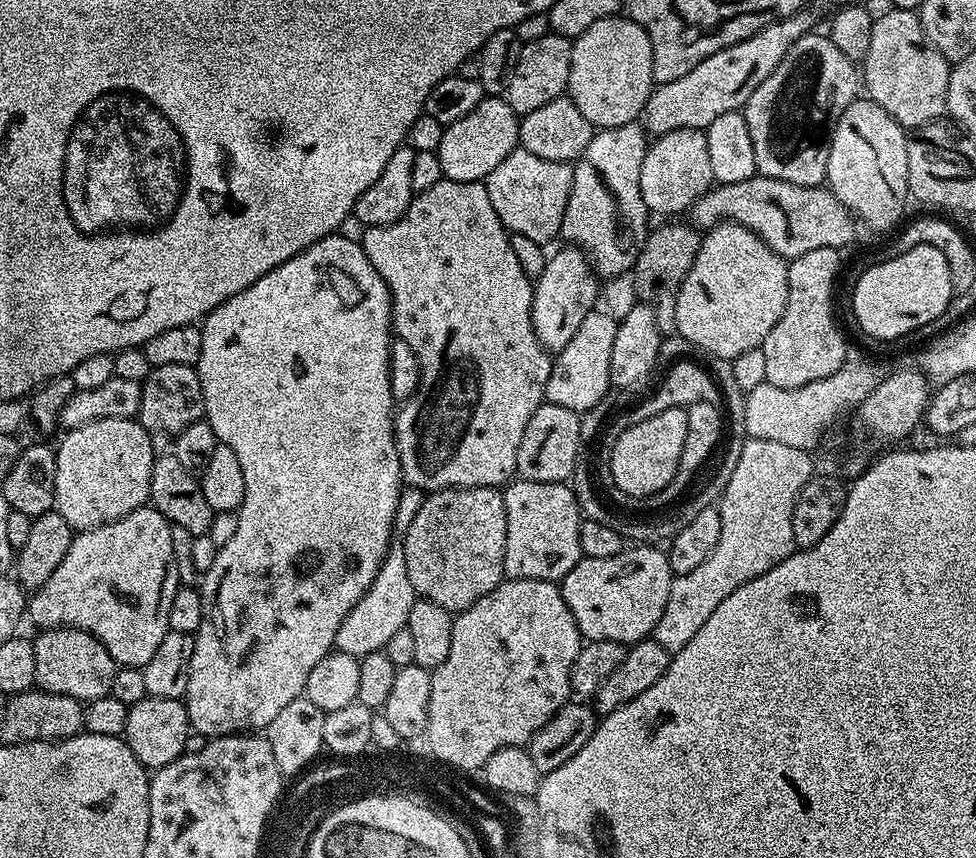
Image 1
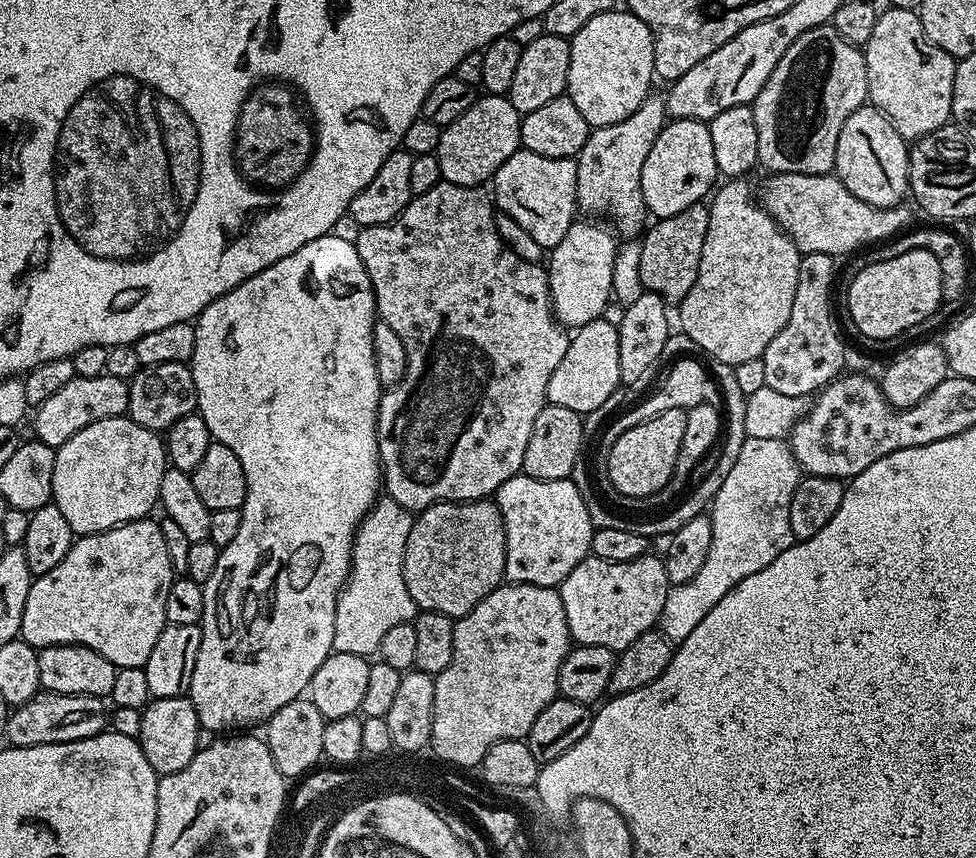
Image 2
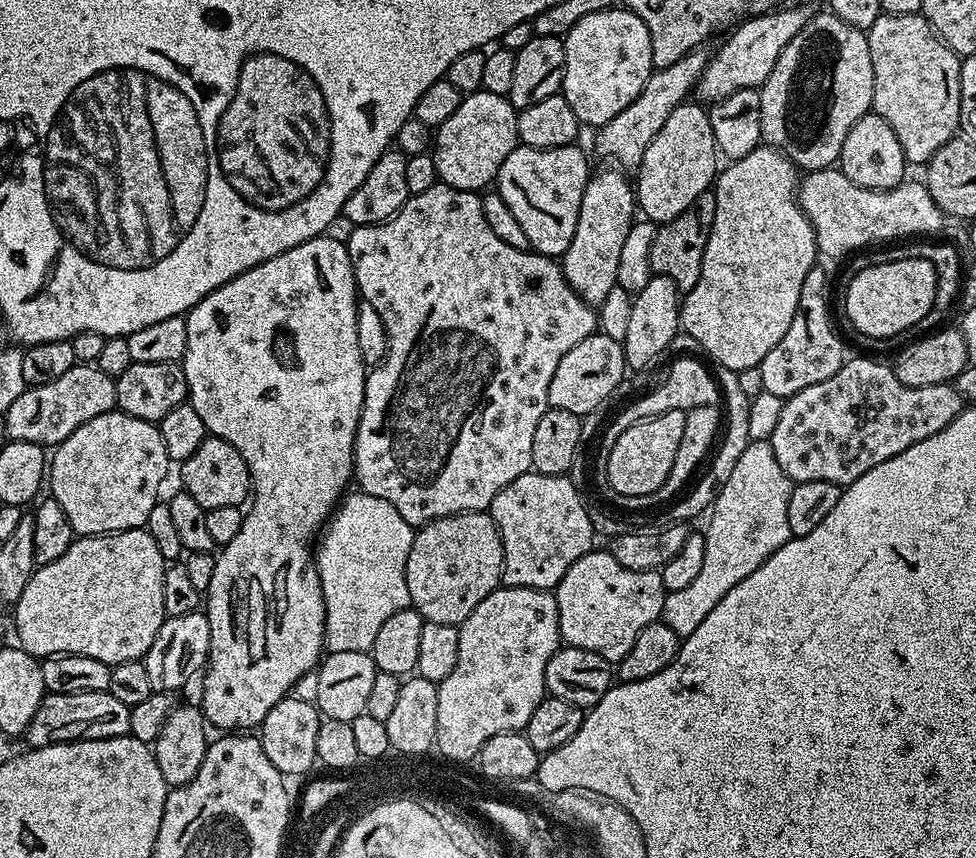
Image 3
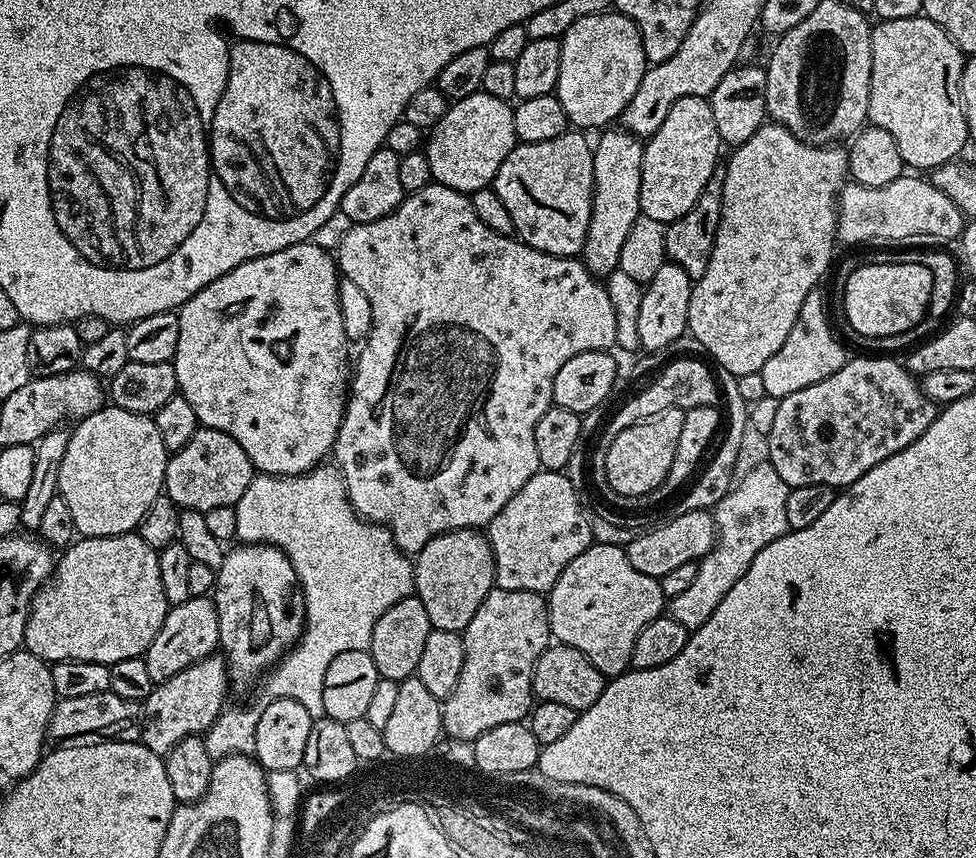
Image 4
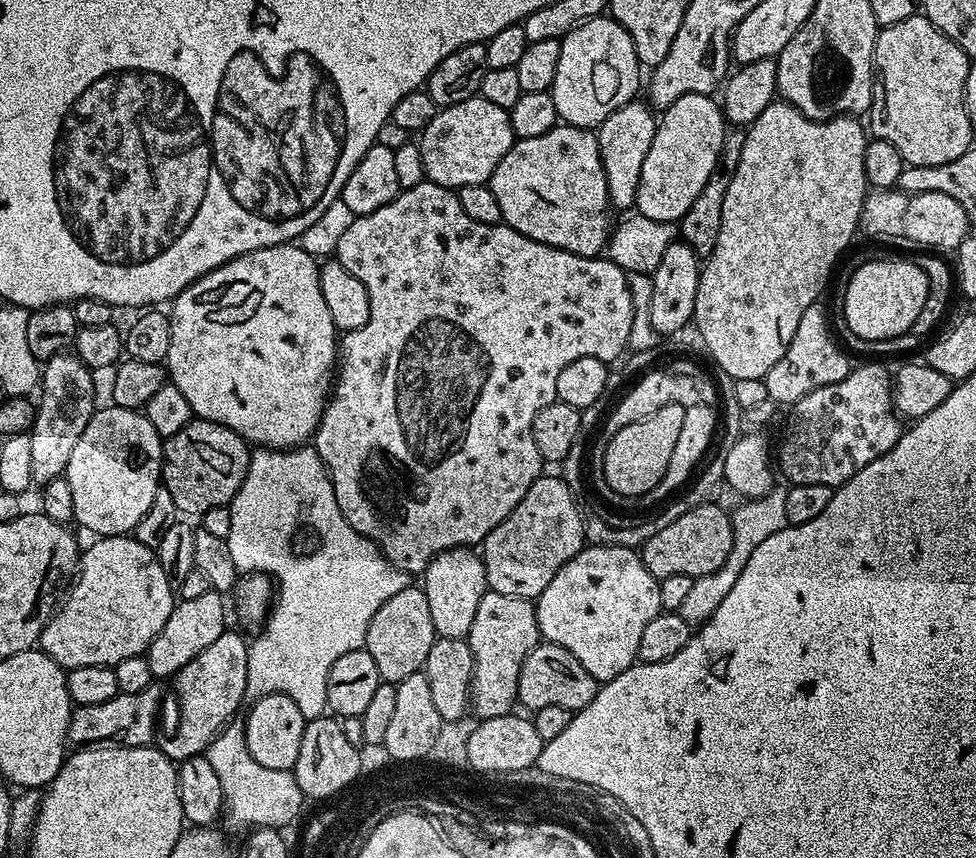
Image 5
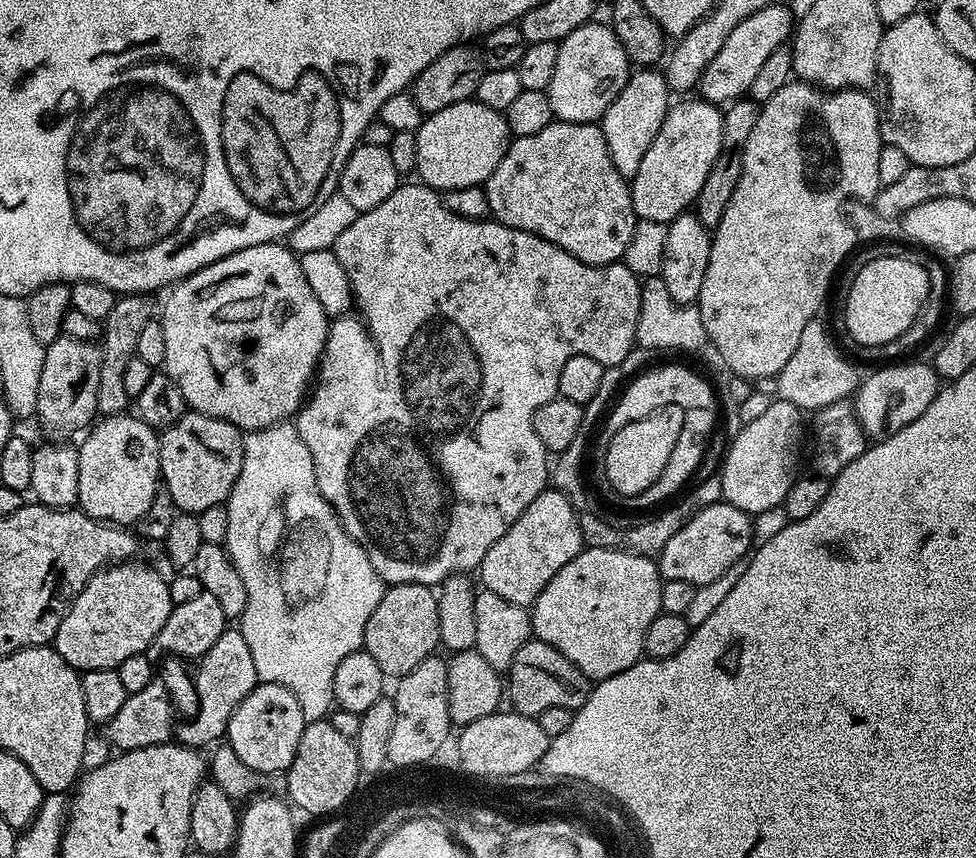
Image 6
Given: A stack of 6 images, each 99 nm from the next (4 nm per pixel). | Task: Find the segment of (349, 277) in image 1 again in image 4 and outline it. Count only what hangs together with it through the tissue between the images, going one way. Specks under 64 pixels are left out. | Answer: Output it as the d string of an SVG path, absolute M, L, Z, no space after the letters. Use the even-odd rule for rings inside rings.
M305 242L286 246L286 250L278 250L274 254L266 254L262 258L254 258L242 262L242 266L234 266L222 278L210 282L194 298L190 298L178 310L178 350L176 351L176 377L178 378L179 395L190 402L194 414L198 414L201 425L205 428L222 430L222 434L230 434L242 450L246 450L246 458L250 458L253 469L257 473L269 476L300 476L310 472L325 459L324 456L336 446L336 435L344 417L344 406L350 391L350 341L346 330L342 330L342 310L338 306L338 286L342 279L338 271L337 261L333 253L317 244ZM240 544L225 555L216 573L214 599L218 610L219 651L226 661L226 672L236 680L259 681L268 669L289 651L304 630L304 605L298 595L296 571L290 558L272 544Z

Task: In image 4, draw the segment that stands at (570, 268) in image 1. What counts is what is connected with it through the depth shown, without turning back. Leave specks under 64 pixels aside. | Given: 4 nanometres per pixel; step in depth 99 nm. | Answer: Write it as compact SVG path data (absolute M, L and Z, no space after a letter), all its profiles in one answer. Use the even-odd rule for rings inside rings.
M609 126L594 140L594 190L592 191L592 213L590 230L586 230L586 242L582 259L585 266L597 278L607 278L619 269L622 245L630 234L630 226L642 213L640 191L642 190L642 158L645 141L623 126Z

